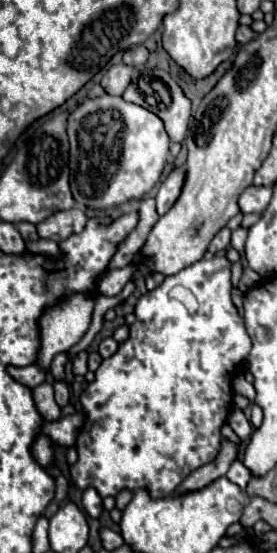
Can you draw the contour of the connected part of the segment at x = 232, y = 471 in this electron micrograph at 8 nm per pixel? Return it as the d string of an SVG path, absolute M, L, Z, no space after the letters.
M237 459L237 461L229 467L229 471L227 471L227 479L233 481L233 483L237 483L237 485L243 489L243 487L247 487L247 483L249 483L249 479L251 479L251 471L243 465L241 459Z

